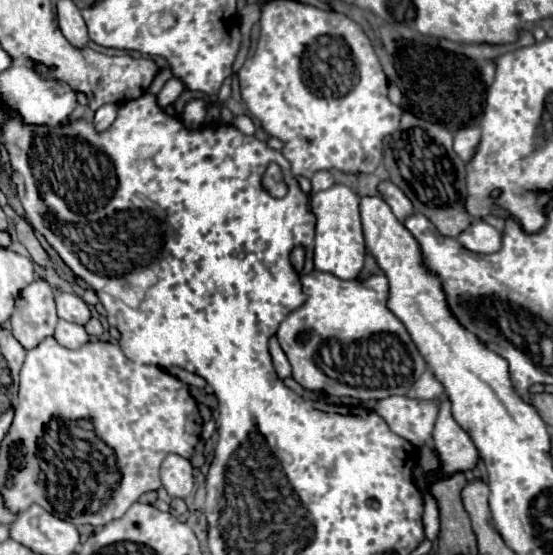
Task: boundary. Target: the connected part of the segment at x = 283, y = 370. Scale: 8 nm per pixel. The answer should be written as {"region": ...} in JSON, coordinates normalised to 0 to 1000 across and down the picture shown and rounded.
{"region":[[[492,607],[492,611],[488,611],[488,640],[492,640],[495,665],[499,665],[503,679],[506,679],[506,683],[521,683],[521,679],[528,679],[524,654],[521,654],[521,647],[517,647],[514,632],[506,629],[506,622],[503,622],[503,611],[499,611],[499,607]]]}

